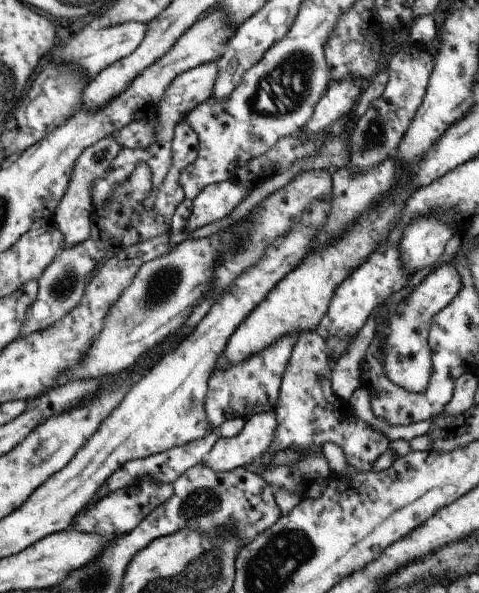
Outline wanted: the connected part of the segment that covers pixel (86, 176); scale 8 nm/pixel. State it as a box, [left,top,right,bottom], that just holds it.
[50,135,121,247]

